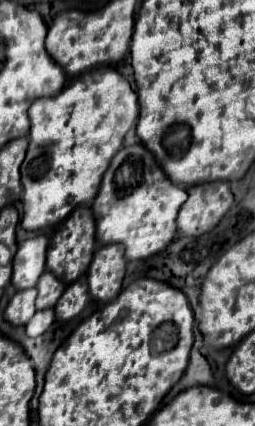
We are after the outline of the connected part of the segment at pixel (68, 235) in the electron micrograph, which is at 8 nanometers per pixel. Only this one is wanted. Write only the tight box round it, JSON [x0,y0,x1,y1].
[47,207,95,283]

